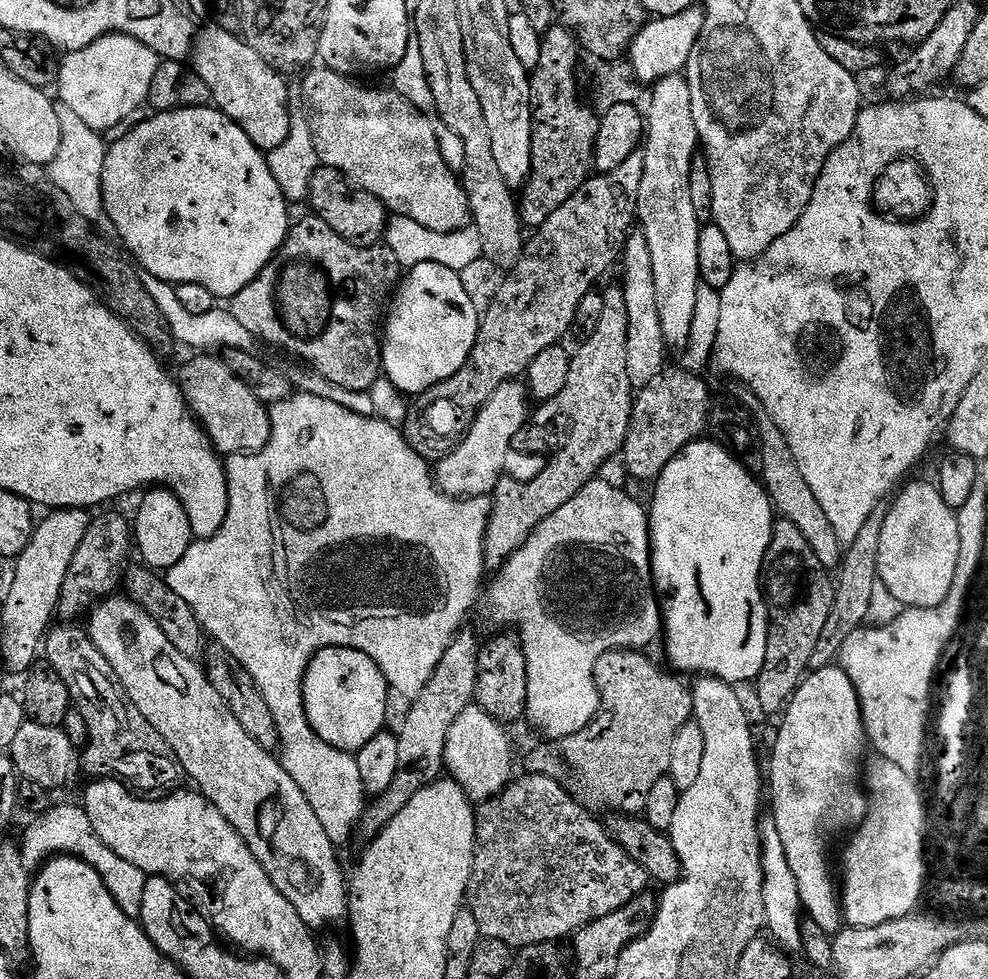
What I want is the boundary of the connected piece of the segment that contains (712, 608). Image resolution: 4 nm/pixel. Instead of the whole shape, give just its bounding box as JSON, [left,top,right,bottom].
[650,438,774,686]

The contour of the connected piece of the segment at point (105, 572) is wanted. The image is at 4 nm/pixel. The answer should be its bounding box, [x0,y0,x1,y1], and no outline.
[58,510,134,622]

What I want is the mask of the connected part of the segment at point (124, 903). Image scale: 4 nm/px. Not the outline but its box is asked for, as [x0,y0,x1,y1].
[19,803,148,918]

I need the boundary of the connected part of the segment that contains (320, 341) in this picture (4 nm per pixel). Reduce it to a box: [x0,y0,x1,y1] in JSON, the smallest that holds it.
[230,214,402,392]

